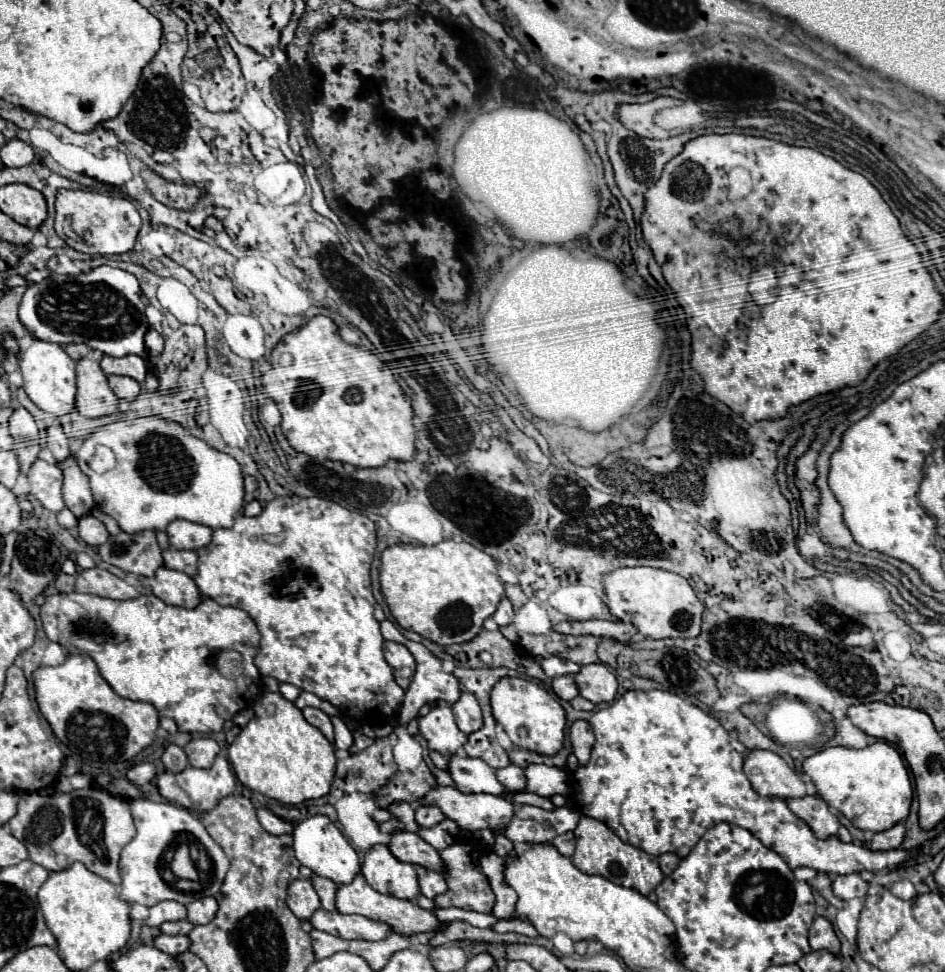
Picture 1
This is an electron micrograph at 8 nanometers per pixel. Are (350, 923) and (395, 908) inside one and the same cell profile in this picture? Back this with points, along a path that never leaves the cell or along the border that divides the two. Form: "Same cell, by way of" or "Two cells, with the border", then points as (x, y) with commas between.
Two cells, with the border (337, 911), (341, 912), (342, 914), (359, 914), (360, 916), (365, 916), (370, 920), (383, 922), (384, 924), (387, 924), (390, 927), (391, 932)

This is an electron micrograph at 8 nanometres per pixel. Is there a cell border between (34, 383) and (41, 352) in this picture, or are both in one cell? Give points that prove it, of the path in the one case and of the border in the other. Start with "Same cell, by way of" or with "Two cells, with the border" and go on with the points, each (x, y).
Same cell, by way of (39, 366)

